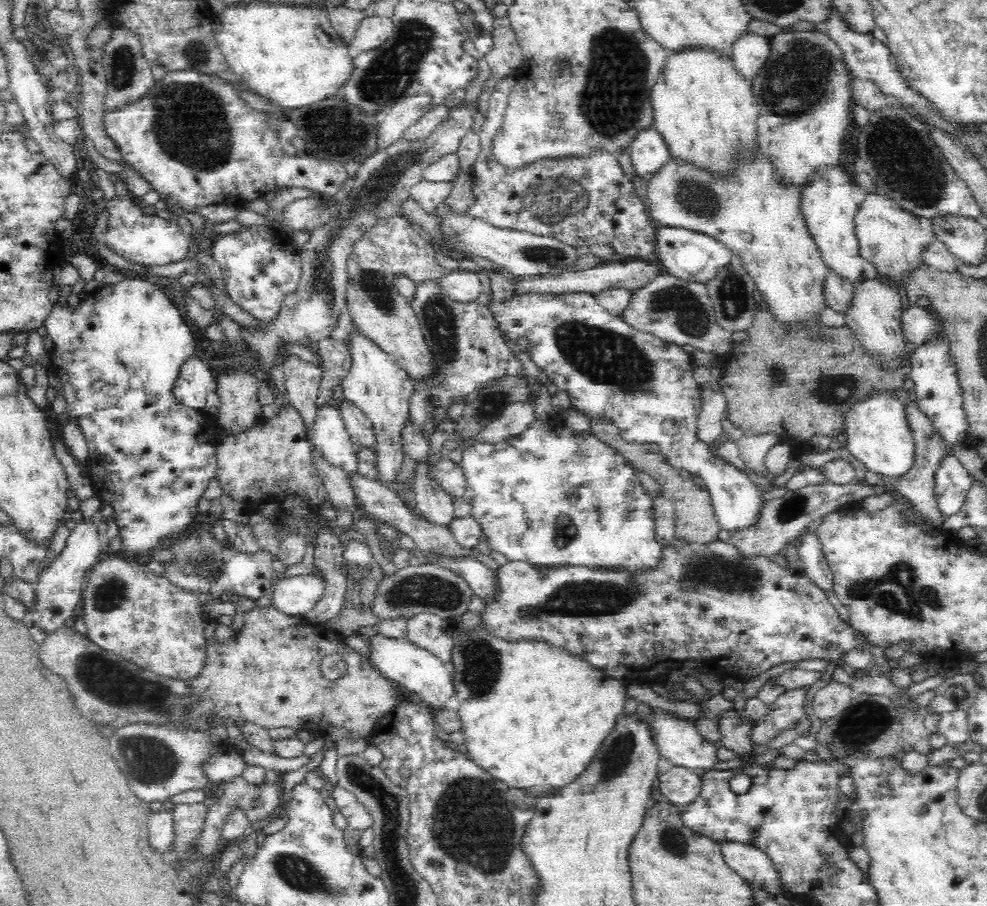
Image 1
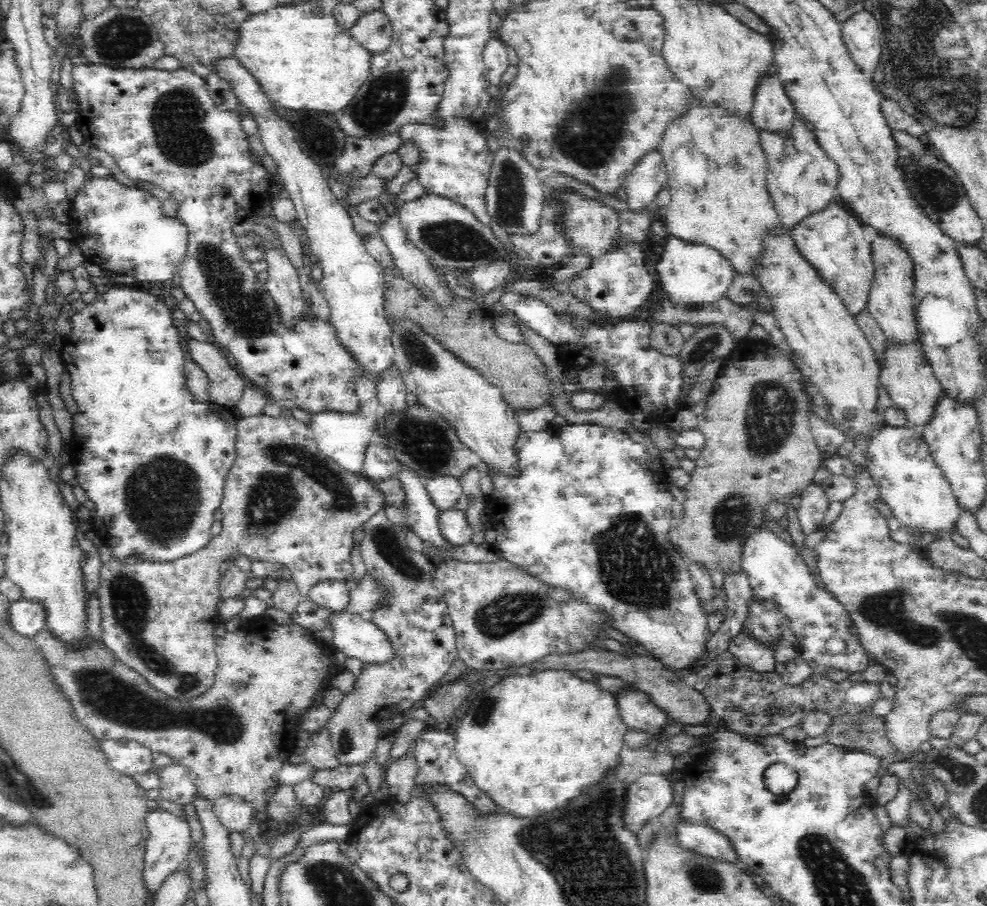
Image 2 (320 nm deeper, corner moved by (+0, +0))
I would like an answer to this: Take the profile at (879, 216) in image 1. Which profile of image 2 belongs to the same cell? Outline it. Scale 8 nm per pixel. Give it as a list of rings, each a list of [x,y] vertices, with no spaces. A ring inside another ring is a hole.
[[[880,231],[877,232],[870,246],[875,275],[867,296],[868,312],[878,322],[888,341],[901,343],[918,339],[915,323],[916,302],[912,255],[906,251],[900,239],[894,239],[892,235],[884,235]]]

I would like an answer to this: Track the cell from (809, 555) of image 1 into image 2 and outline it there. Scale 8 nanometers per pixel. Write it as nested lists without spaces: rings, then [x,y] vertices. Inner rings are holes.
[[[819,479],[807,486],[800,497],[800,506],[796,512],[798,522],[800,522],[800,532],[805,537],[821,529],[824,515],[829,510],[829,500],[820,485]]]

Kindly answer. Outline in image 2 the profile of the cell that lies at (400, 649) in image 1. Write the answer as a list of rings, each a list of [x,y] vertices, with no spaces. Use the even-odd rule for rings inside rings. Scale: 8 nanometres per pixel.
[[[334,611],[330,618],[332,646],[345,658],[358,658],[362,664],[388,664],[396,658],[392,639],[370,617]]]

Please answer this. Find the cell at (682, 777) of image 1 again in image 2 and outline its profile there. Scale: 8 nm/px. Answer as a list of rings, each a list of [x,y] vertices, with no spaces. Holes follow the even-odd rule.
[[[645,774],[629,784],[624,806],[624,823],[637,832],[648,820],[655,822],[659,814],[674,802],[672,782],[664,774]]]

